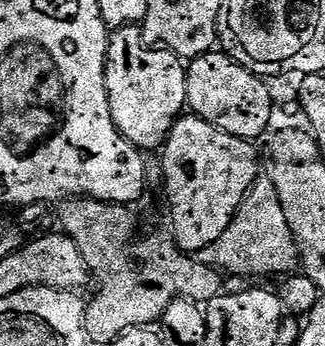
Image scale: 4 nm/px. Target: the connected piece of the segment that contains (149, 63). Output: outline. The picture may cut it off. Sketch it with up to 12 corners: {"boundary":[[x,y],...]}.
{"boundary":[[139,25],[108,44],[120,135],[159,151],[188,106],[188,72]]}

